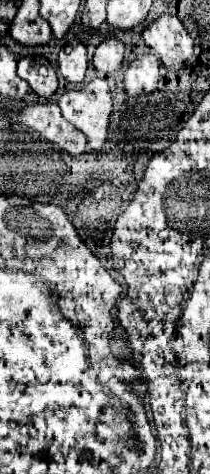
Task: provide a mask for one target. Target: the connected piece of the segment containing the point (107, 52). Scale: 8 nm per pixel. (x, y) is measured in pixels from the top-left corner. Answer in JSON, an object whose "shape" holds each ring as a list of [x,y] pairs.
{"shape":[[[106,36],[104,42],[96,46],[92,64],[96,66],[96,70],[108,74],[116,70],[122,64],[122,60],[124,60],[124,44],[114,36]]]}

